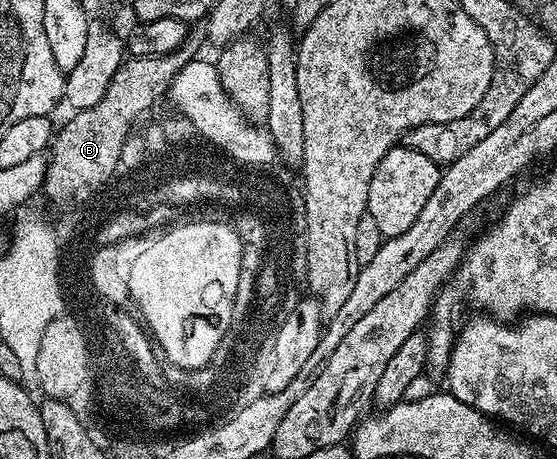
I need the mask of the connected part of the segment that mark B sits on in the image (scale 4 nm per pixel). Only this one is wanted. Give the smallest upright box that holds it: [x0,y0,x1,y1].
[44,23,208,199]

